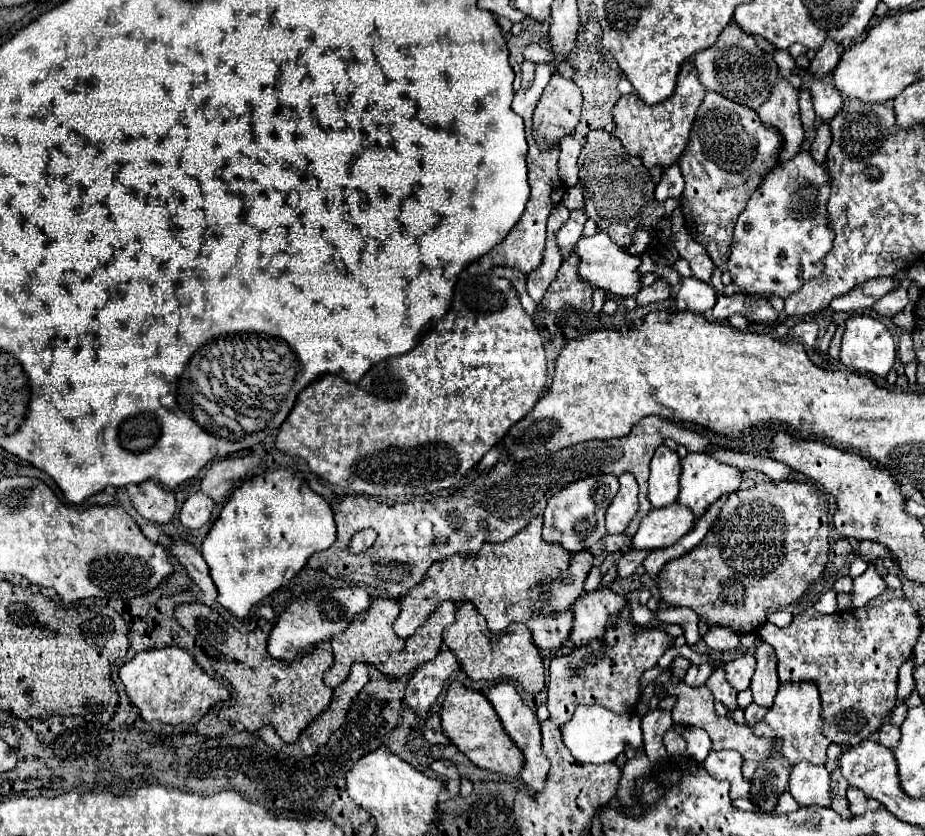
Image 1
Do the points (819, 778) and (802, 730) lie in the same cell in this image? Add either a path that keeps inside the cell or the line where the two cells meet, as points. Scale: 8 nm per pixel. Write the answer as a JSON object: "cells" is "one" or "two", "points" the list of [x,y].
{"cells":"two","points":[[791,767],[803,761],[810,761],[812,764],[815,764],[816,766],[825,766]]}

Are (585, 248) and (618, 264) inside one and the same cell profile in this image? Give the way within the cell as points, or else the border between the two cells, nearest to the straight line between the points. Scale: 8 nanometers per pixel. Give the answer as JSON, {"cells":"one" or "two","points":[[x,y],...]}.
{"cells":"one","points":[[604,251]]}

